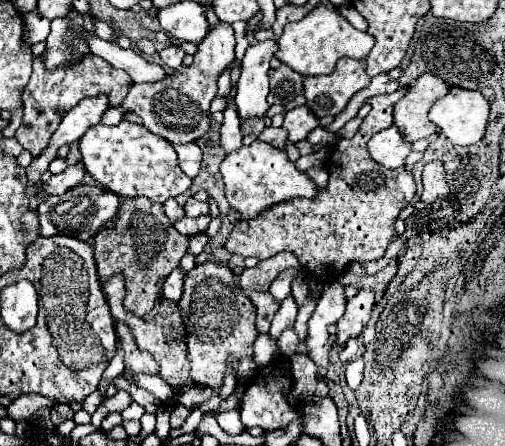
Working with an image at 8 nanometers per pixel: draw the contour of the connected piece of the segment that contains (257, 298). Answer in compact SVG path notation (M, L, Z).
M257 291L249 293L249 299L257 311L257 321L255 321L257 331L263 335L269 333L269 325L271 325L271 319L273 319L277 307L279 307L279 301L275 301L271 293L257 293Z

